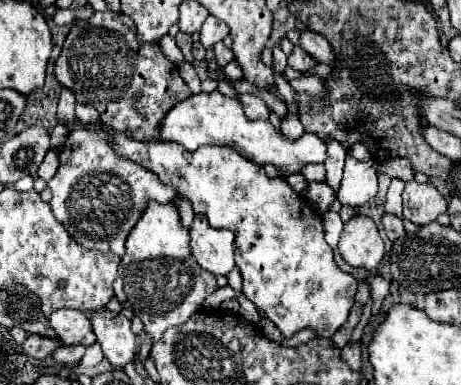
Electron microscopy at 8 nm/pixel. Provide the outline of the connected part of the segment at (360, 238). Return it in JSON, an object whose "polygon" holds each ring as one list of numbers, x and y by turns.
{"polygon":[[357,214,345,222,339,238,339,252,347,264,375,272,385,254,375,222,363,214]]}

